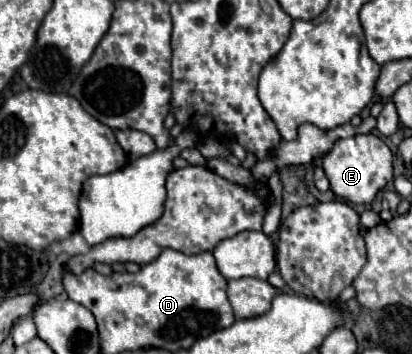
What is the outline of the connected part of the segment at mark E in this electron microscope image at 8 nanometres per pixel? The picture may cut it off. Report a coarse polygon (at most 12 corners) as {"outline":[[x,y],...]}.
{"outline":[[378,135],[338,139],[322,159],[336,197],[372,203],[392,181]]}

